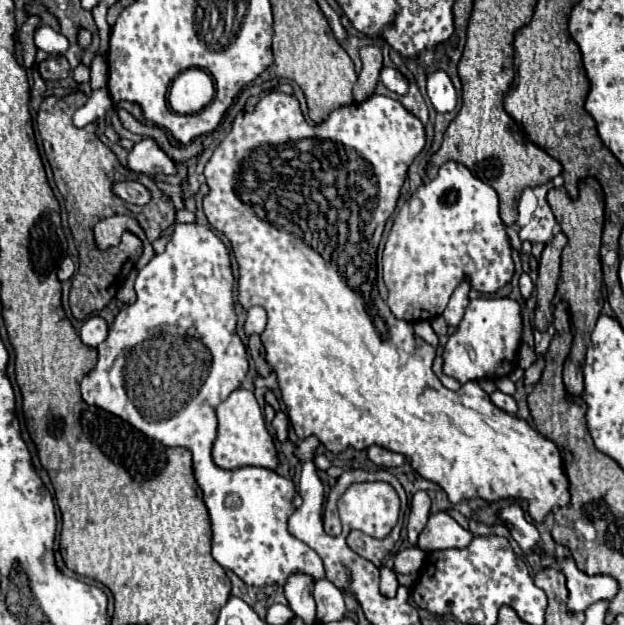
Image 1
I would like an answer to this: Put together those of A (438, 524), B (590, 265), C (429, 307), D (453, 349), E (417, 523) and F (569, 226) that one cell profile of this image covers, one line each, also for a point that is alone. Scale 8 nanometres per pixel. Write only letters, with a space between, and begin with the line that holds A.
A
B F
C
D
E

